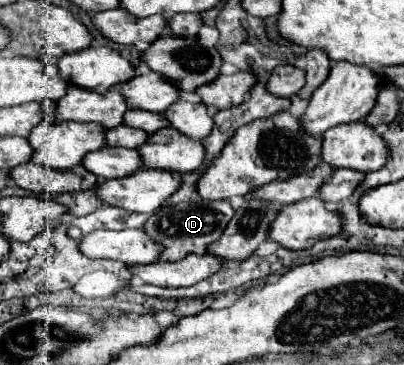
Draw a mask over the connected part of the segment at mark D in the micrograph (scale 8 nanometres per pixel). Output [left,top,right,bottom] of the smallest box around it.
[144,198,234,262]

